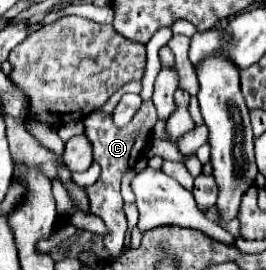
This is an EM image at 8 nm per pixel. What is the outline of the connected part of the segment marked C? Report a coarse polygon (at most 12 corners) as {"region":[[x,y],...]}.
{"region":[[151,100],[127,126],[93,112],[83,120],[101,166],[85,188],[91,212],[123,246],[121,176],[141,158],[157,122]]}

